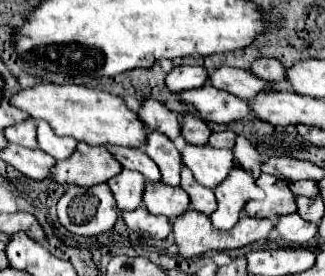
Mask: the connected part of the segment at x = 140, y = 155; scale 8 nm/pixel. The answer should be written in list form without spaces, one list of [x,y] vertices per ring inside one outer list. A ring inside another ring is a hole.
[[[108,147],[112,149],[112,155],[120,161],[124,169],[134,169],[146,177],[148,183],[160,181],[160,171],[156,163],[142,151],[142,149],[124,149],[124,147]]]

